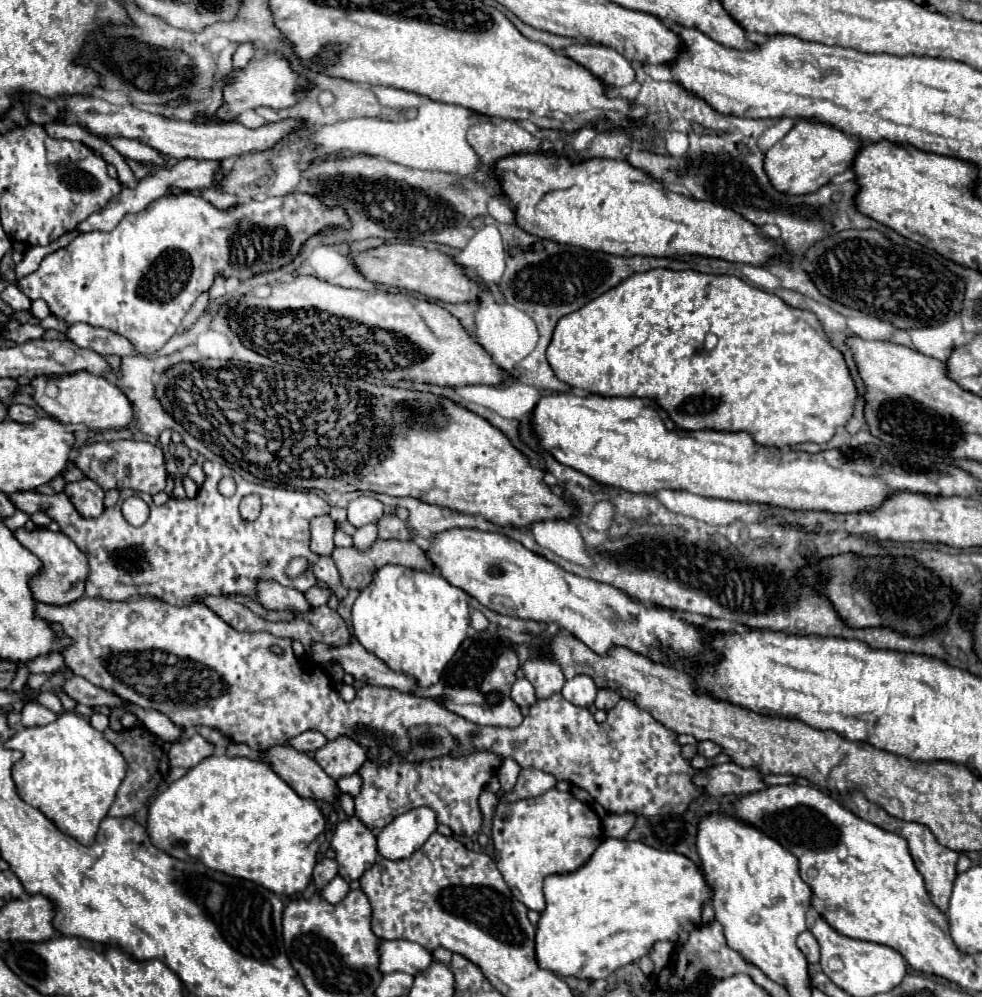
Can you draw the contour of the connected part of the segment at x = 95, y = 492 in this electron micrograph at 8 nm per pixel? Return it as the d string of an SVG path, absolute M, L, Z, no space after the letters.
M90 479L68 483L64 493L82 517L100 517L104 511L104 491Z

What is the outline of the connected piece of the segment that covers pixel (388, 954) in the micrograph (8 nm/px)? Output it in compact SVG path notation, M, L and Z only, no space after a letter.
M406 939L380 941L378 953L380 953L378 969L382 973L402 971L402 973L416 975L416 971L424 971L424 967L432 963L432 955L424 951L424 947Z

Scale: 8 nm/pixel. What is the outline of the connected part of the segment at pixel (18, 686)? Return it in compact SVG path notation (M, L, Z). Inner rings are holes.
M26 665L19 668L18 671L16 672L14 680L12 681L8 689L14 692L19 692L20 690L22 690L30 674L31 673L29 672Z

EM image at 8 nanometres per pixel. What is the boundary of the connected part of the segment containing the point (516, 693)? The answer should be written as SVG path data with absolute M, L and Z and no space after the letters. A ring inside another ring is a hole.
M516 679L516 683L512 685L510 697L522 709L536 703L536 693L534 693L534 687L532 687L532 683L528 679Z

